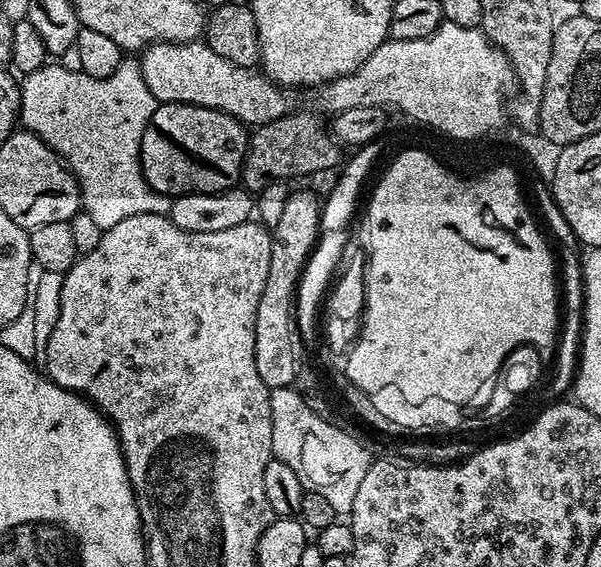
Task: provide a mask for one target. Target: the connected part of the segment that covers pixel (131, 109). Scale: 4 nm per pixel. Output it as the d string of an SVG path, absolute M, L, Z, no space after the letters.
M49 62L36 72L24 75L20 83L20 123L59 155L78 180L80 203L83 212L103 229L113 227L128 216L166 214L172 208L172 197L157 193L145 180L140 164L140 140L151 122L159 103L145 84L144 76L136 63L123 62L105 78L89 77L81 70L71 70L60 63Z

